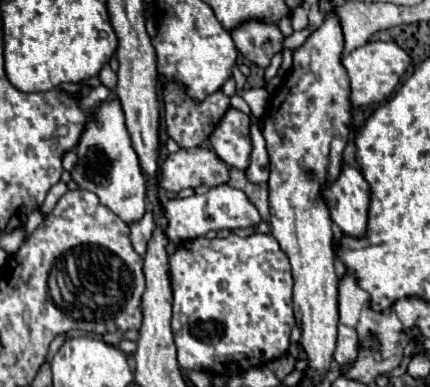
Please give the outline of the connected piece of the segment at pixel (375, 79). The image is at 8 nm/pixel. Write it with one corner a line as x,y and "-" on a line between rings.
376,40
376,42
368,42
368,44
356,48
348,56
344,56
342,64
344,64
348,78
350,78
352,106
368,106
368,104
374,104
374,102
388,98
394,92
402,74
410,66
410,56
394,42

